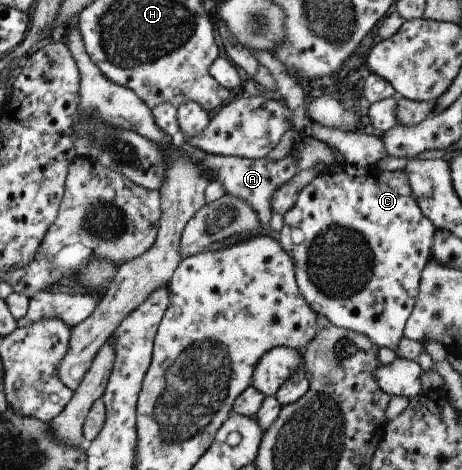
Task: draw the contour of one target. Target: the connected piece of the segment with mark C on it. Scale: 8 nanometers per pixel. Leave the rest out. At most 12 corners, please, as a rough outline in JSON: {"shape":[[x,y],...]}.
{"shape":[[334,164],[278,242],[312,312],[394,351],[435,226],[405,170]]}

